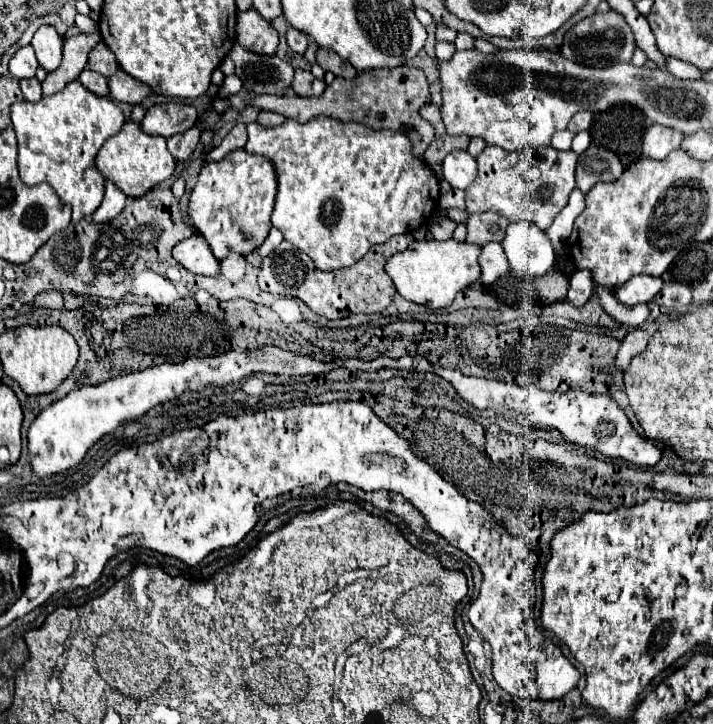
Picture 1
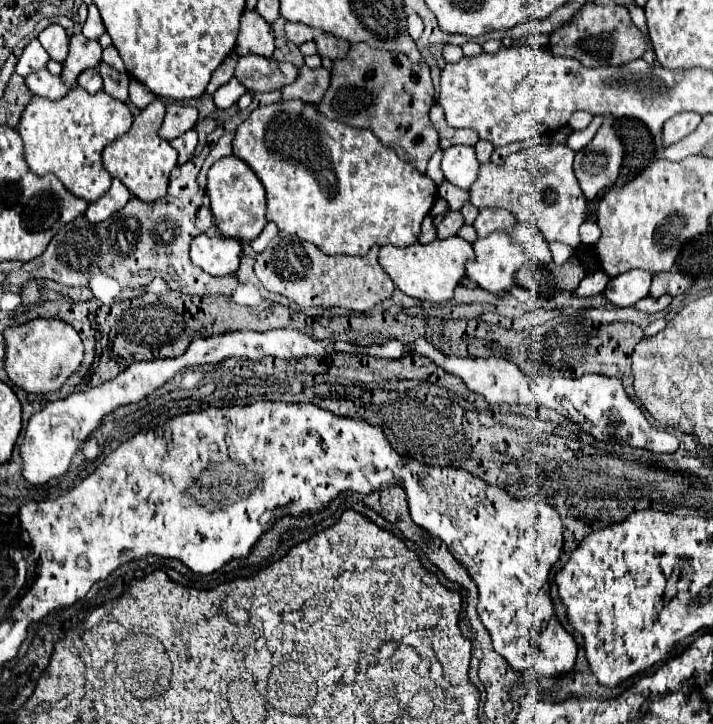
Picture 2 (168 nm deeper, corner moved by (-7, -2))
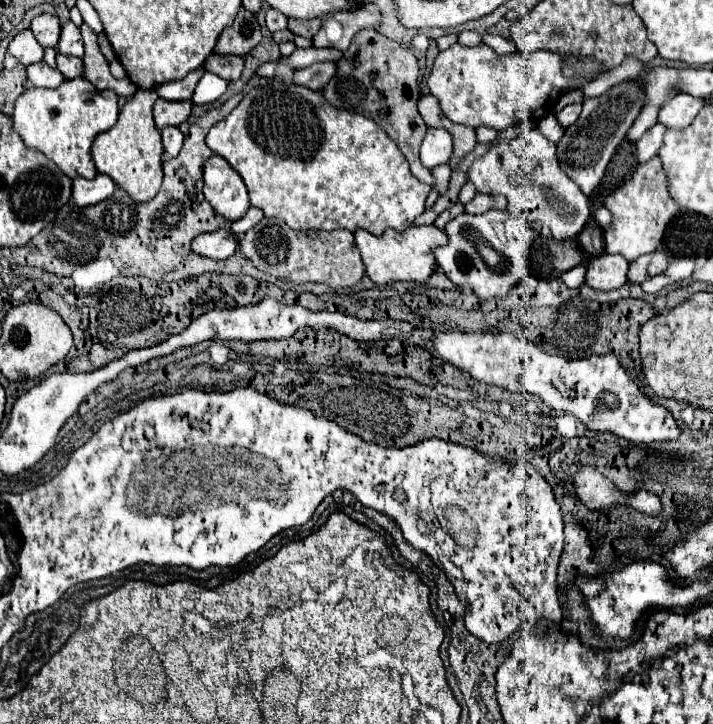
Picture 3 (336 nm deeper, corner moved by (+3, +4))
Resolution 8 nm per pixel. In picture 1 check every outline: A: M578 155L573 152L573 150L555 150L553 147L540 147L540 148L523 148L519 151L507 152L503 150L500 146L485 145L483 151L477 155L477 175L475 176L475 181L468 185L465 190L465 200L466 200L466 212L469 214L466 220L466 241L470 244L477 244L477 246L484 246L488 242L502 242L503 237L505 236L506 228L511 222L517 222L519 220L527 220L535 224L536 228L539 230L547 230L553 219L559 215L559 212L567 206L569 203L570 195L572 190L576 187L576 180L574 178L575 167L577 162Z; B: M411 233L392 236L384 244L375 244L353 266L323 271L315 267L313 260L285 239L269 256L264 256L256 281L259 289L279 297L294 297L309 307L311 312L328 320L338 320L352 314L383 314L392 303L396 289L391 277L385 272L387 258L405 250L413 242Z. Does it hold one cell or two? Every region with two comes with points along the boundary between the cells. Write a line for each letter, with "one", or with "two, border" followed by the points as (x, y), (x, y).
A: two, border (469, 214), (490, 210), (500, 214), (509, 223)
B: one

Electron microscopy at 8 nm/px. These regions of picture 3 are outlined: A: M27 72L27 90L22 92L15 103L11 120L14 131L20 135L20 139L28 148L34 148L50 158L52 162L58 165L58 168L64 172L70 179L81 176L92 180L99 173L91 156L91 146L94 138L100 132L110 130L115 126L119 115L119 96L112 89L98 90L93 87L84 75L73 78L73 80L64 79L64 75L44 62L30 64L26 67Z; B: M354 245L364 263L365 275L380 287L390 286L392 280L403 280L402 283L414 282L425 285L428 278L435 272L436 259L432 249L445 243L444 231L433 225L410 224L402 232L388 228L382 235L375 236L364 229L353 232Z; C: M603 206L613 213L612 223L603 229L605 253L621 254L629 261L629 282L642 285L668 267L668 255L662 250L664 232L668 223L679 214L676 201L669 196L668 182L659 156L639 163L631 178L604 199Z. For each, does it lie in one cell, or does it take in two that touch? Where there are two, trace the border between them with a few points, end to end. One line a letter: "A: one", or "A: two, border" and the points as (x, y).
A: two, border (64, 81), (54, 88), (28, 86)
B: one
C: two, border (660, 248), (656, 251), (643, 253), (629, 262)

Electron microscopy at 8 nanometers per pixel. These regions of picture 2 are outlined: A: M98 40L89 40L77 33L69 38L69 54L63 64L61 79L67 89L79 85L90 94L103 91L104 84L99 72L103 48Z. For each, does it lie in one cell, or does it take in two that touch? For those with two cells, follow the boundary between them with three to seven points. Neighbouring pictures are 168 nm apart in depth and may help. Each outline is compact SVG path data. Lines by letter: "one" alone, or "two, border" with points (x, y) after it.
A: two, border (98, 67), (85, 69), (77, 77), (77, 84)

